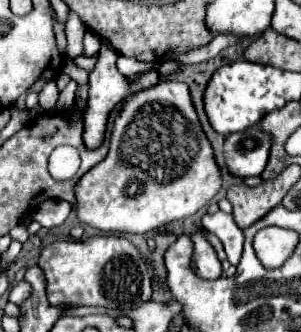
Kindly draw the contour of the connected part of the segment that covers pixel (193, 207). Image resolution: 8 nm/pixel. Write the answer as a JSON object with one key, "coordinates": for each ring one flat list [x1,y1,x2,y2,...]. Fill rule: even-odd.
{"coordinates":[[164,81,164,83,158,83,150,89,144,89,136,95,128,97,126,105,122,107,120,115,116,117,114,131,112,131,112,145,110,145,110,151,108,151,106,159,94,167,94,179,80,179,76,183,76,187,74,187,76,199,74,199,72,205,76,209,78,221,82,221,82,223,86,223,86,225,90,225,98,231,104,231,104,233,148,233,148,231,164,227,172,221,178,221,178,219,184,219,184,217,190,217,190,215,198,213,220,191,220,187,222,187,222,173,220,173,220,167,214,159,214,149,212,149,212,145,210,145,210,141,208,141,208,137,202,131,202,125,198,121,198,113,194,109,194,103,192,103,192,97,190,97,190,87,186,83,180,83,180,81]]}

